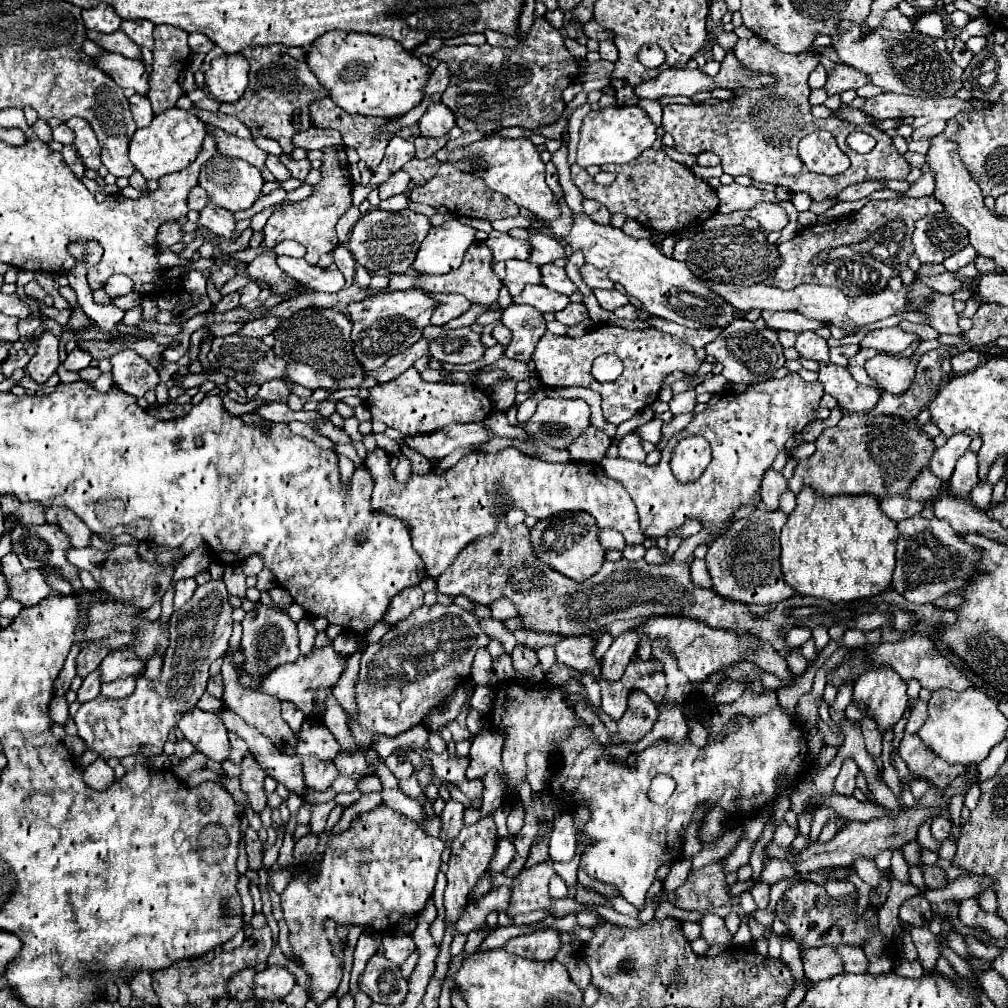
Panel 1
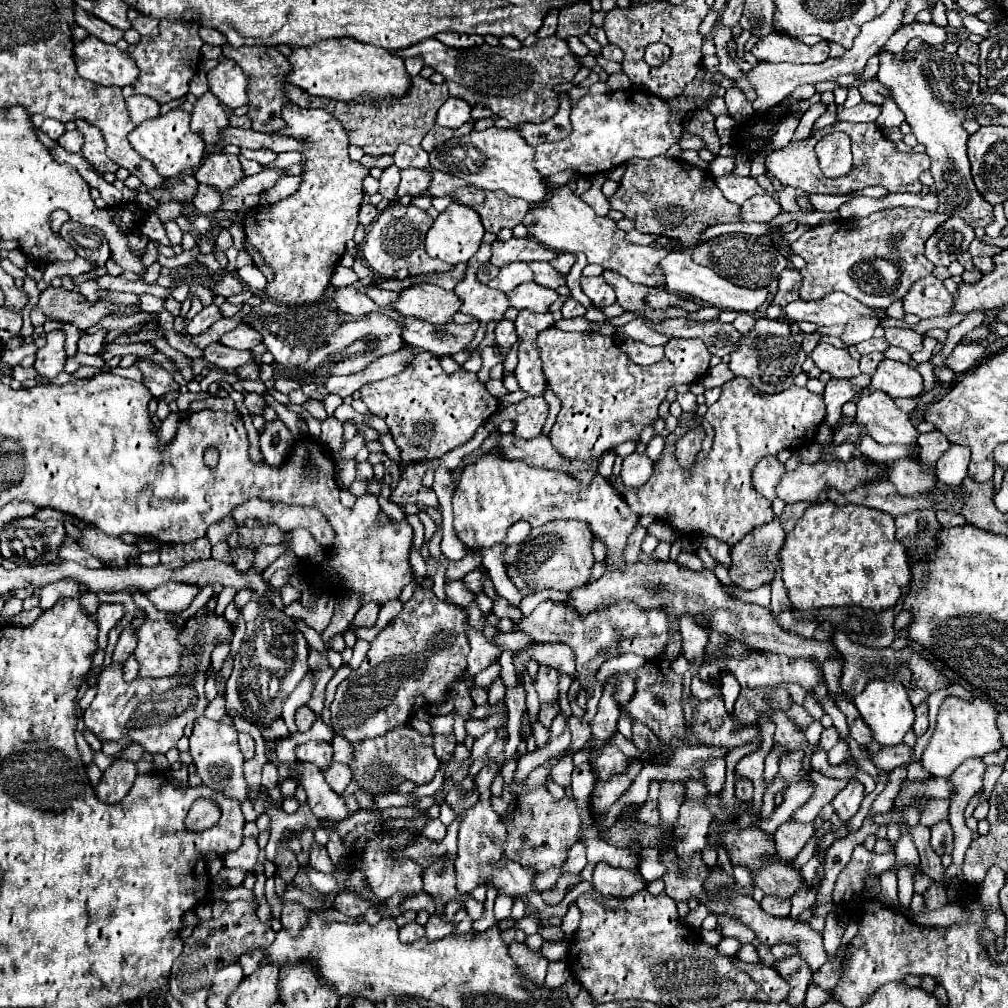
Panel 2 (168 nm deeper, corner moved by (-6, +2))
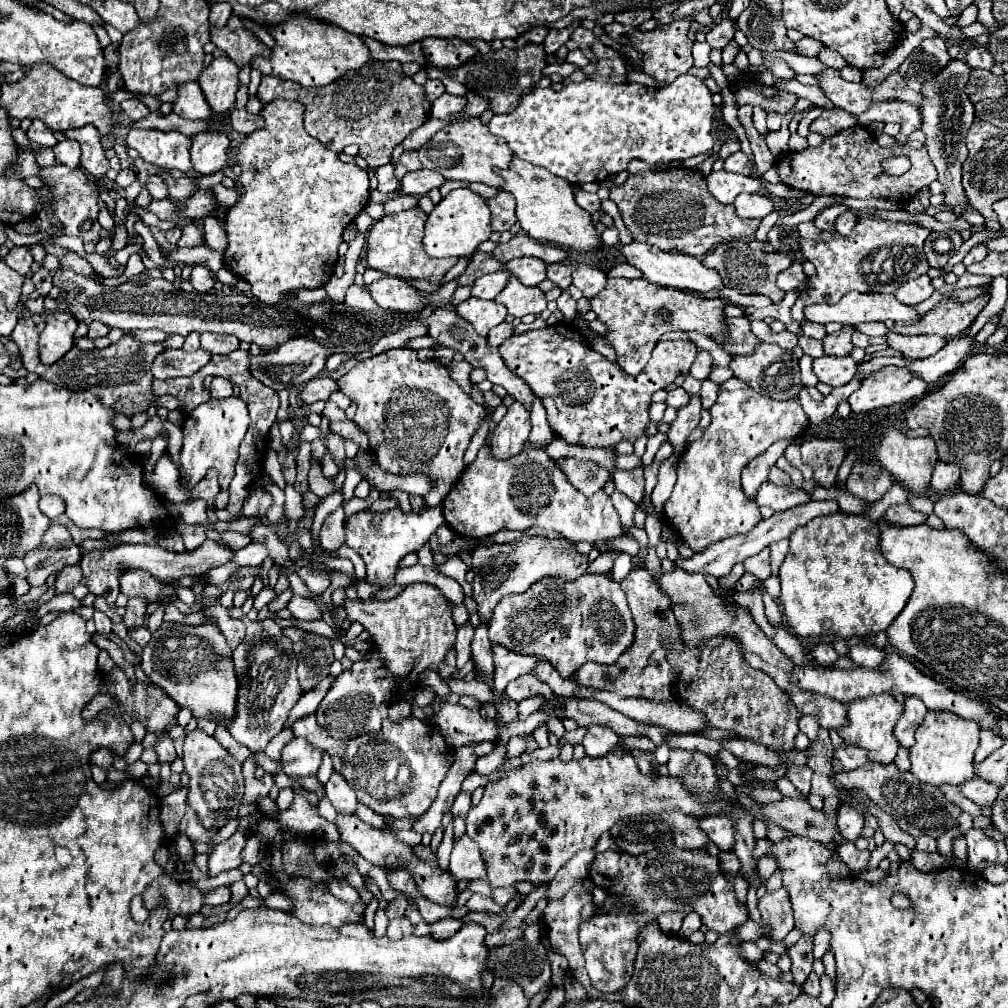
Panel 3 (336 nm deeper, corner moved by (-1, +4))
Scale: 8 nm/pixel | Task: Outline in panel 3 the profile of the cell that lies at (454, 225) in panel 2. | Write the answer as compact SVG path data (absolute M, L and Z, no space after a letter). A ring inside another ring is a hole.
M454 189L428 215L422 243L430 257L470 257L490 233L490 209L484 199L470 189Z

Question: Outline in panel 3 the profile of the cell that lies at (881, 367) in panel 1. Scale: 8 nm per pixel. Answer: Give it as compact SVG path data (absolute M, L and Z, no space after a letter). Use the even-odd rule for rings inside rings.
M886 365L870 373L862 381L860 391L848 397L848 403L854 413L868 413L880 407L922 397L926 393L926 387L926 381L912 371L906 371L906 367Z

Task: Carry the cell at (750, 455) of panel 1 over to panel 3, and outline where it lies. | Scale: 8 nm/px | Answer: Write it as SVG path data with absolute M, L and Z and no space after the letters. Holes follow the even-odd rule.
M732 377L724 381L718 389L718 399L710 407L712 423L708 429L704 429L704 435L700 441L688 445L686 453L680 457L678 463L678 481L674 485L674 491L670 499L664 503L664 519L670 523L670 527L692 547L692 551L702 551L708 545L722 541L726 537L742 535L746 531L752 531L758 521L762 519L758 505L748 499L740 487L740 471L762 451L766 451L774 441L778 439L800 439L804 431L808 429L808 415L804 413L798 397L790 401L774 401L770 397L764 397L756 391L752 391L744 381Z

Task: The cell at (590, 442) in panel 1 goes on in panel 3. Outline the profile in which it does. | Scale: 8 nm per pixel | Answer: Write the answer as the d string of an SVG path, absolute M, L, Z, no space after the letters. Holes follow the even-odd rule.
M570 325L514 335L506 339L498 351L510 371L522 377L544 401L554 435L568 445L582 447L614 447L620 441L634 443L638 437L644 437L646 425L650 423L648 409L652 395L674 383L680 373L688 373L696 359L696 345L692 341L660 341L652 351L650 363L640 375L632 377L596 353L580 331Z

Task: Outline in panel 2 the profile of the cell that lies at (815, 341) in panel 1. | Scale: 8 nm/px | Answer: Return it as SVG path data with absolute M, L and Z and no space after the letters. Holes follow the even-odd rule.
M819 343L813 349L811 359L821 371L827 371L835 379L853 379L861 373L859 361L855 361L847 349L835 349L829 343Z

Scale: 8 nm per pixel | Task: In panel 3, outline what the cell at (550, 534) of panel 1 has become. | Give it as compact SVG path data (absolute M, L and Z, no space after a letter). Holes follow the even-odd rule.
M522 535L520 539L514 539L512 543L500 543L500 545L480 545L474 549L472 555L472 567L474 567L474 599L478 603L478 615L488 621L496 603L510 593L524 593L530 589L538 579L546 577L560 577L566 581L574 581L580 575L584 575L588 565L588 557L578 553L574 543L560 537L560 539L548 539L544 535Z

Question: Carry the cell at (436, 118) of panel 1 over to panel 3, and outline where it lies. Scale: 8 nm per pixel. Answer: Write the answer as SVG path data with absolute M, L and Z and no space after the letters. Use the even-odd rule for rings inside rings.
M444 93L440 95L434 103L432 103L432 109L430 109L430 115L432 117L438 117L438 119L446 119L450 115L458 115L466 105L466 97L458 97L458 95L450 95L450 93Z

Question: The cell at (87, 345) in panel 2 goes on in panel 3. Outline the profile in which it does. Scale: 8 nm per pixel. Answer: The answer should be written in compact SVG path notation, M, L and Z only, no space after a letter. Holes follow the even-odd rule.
M94 321L94 323L90 323L86 337L90 337L90 341L94 341L94 339L104 337L104 335L108 335L108 333L110 333L110 327L106 327L106 325L100 323L100 321Z

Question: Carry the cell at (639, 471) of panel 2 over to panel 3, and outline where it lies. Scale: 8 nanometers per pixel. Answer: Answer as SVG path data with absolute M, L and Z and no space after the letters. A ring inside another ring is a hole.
M636 467L630 471L616 469L612 477L614 477L614 485L620 493L624 493L634 503L640 503L640 499L644 495L644 471L642 471L642 467Z

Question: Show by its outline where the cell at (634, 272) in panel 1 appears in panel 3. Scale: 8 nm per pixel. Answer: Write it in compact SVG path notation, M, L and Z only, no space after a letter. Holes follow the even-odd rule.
M514 157L508 171L498 171L498 175L506 179L504 189L510 191L516 199L516 217L528 237L540 243L584 253L598 251L602 247L602 233L592 223L592 215L574 203L574 191L568 181L518 157Z

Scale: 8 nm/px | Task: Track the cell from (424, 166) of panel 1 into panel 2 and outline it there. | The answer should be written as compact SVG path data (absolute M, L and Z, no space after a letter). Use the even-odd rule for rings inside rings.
M429 169L433 173L433 179L431 179L431 189L427 191L431 197L443 197L443 195L451 195L455 193L457 189L461 187L467 187L467 183L463 179L457 179L453 175L447 175L447 173L439 173L435 169Z

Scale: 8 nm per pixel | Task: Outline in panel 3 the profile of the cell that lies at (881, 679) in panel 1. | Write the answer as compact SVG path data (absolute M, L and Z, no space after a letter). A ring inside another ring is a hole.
M880 693L880 695L870 695L868 699L858 699L854 703L848 705L848 725L842 727L842 731L838 731L838 735L856 747L864 747L868 749L868 757L870 761L878 761L878 763L892 763L896 757L896 751L900 747L900 743L894 737L894 727L898 723L898 719L902 717L904 705L898 703L890 693Z

